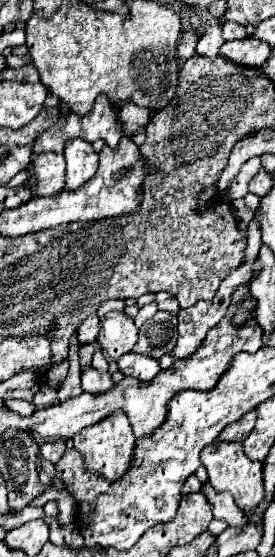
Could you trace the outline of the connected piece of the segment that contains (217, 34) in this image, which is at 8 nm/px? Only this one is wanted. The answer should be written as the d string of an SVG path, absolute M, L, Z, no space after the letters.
M213 24L213 26L209 26L209 28L201 34L199 44L197 44L197 52L199 52L201 56L213 58L213 56L219 54L219 50L221 50L223 44L225 44L225 40L223 40L223 36L221 36L221 24Z

